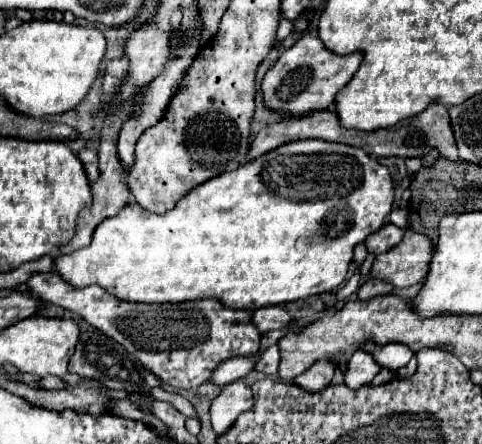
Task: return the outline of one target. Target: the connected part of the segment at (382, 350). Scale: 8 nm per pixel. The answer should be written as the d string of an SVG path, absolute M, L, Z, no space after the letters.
M369 343L365 347L365 351L369 351L381 367L387 367L391 371L405 367L409 363L409 359L413 357L413 351L401 343L391 343L385 347L375 347L373 343Z

